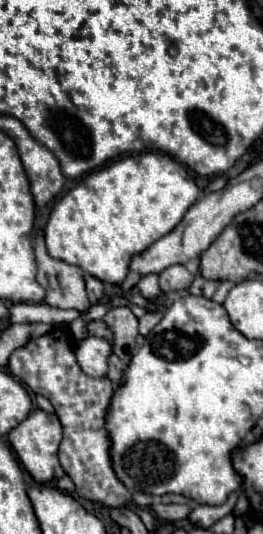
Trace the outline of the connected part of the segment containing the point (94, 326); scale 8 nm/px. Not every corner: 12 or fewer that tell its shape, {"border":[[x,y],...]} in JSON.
{"border":[[102,320],[90,322],[92,336],[104,336],[112,342],[112,334]]}

